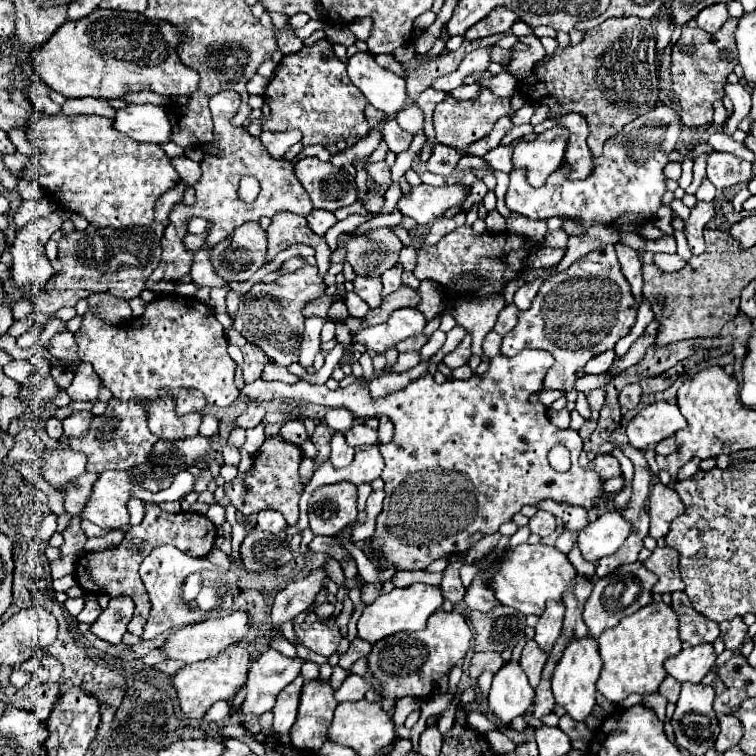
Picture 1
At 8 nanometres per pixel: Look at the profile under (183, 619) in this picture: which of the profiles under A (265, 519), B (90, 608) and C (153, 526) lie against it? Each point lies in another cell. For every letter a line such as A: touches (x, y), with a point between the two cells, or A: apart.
A: apart
B: apart
C: touches (144, 584)

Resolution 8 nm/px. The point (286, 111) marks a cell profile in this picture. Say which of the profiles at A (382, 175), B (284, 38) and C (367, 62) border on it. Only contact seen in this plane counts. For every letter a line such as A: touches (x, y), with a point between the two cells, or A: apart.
A: apart
B: touches (294, 53)
C: touches (355, 85)

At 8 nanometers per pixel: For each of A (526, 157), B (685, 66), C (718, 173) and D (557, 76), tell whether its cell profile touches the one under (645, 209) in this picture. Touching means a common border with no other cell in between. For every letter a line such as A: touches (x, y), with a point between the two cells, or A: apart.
A: touches (546, 178)
B: touches (680, 116)
C: apart
D: touches (623, 129)

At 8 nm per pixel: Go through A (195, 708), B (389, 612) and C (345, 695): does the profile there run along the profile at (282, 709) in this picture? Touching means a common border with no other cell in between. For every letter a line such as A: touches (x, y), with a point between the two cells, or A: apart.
A: apart
B: apart
C: apart

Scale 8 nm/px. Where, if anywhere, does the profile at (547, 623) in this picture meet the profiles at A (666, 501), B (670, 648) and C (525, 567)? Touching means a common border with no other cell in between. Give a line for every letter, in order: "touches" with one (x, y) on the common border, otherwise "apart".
A: apart
B: apart
C: touches (547, 604)

